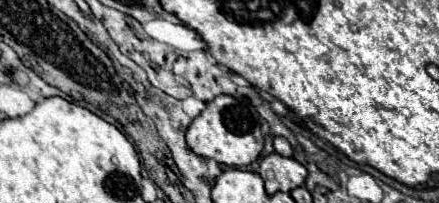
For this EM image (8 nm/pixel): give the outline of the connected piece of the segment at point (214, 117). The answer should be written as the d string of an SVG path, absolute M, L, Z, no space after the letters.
M218 95L206 103L206 109L190 123L186 131L186 143L196 155L204 159L216 159L228 167L246 167L260 157L264 149L264 135L260 131L258 113L250 107L248 115L248 101L230 95Z

